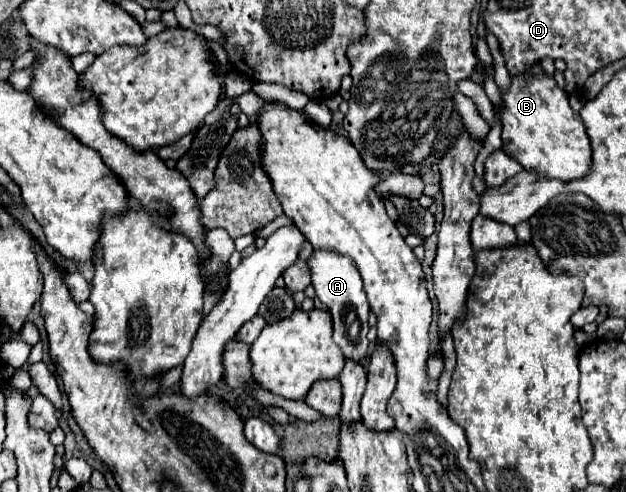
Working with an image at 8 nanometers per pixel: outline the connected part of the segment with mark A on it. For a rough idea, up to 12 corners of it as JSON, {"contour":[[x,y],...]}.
{"contour":[[313,250],[307,266],[345,358],[365,358],[369,302],[355,260]]}

